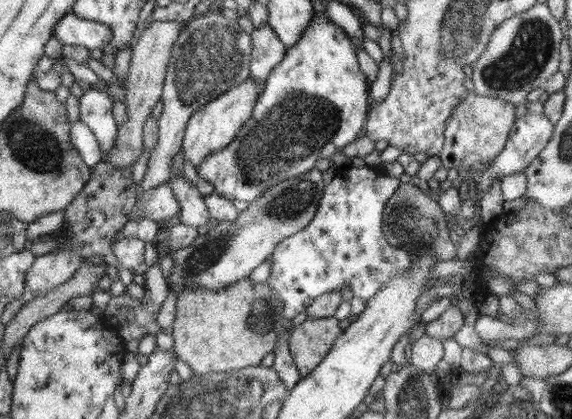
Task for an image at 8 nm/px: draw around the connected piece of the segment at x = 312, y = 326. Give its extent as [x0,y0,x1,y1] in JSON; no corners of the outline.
[289,317,343,377]

